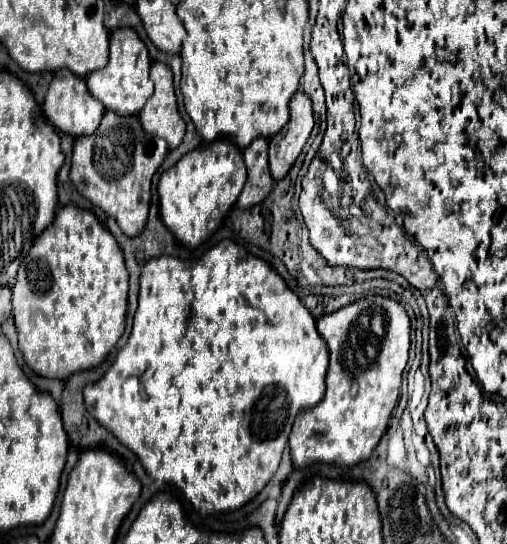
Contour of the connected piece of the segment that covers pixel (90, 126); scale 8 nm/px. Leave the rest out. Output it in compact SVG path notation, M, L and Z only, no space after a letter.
M59 69L47 89L45 103L43 103L43 113L47 121L61 133L67 133L71 137L81 137L81 135L93 135L95 129L101 123L101 117L105 113L103 105L87 91L85 79L77 77L75 73L67 69Z

